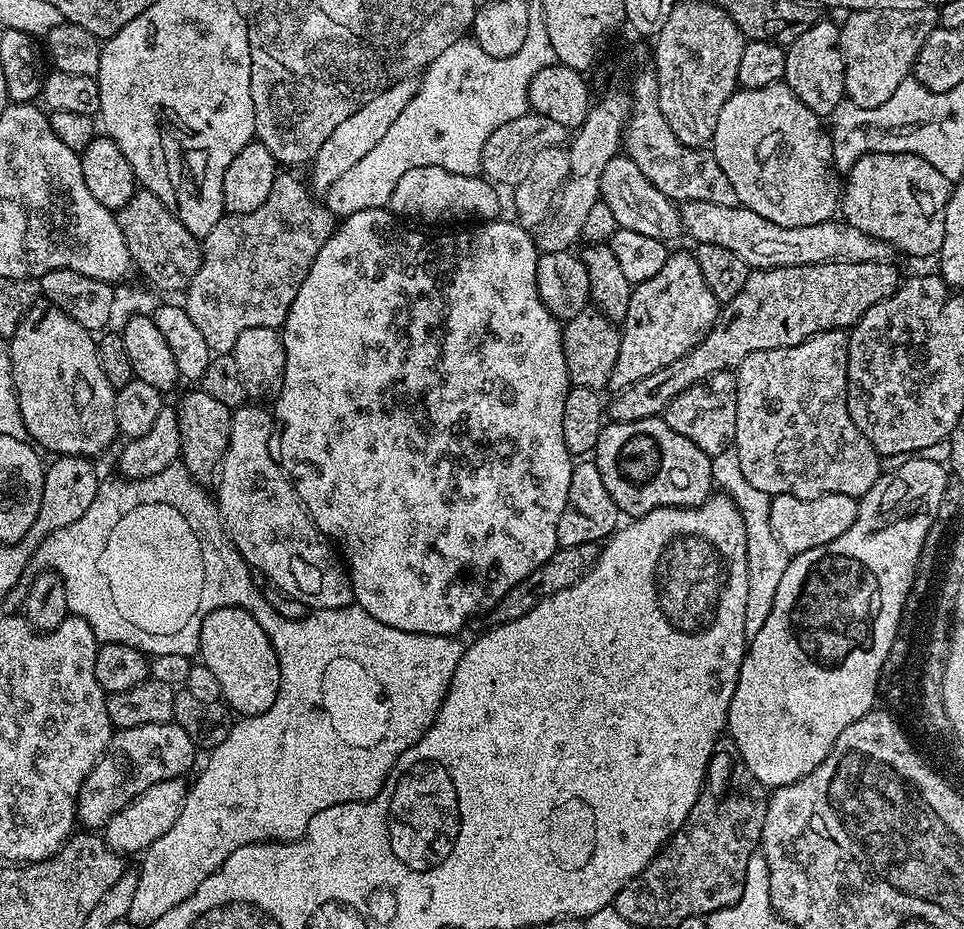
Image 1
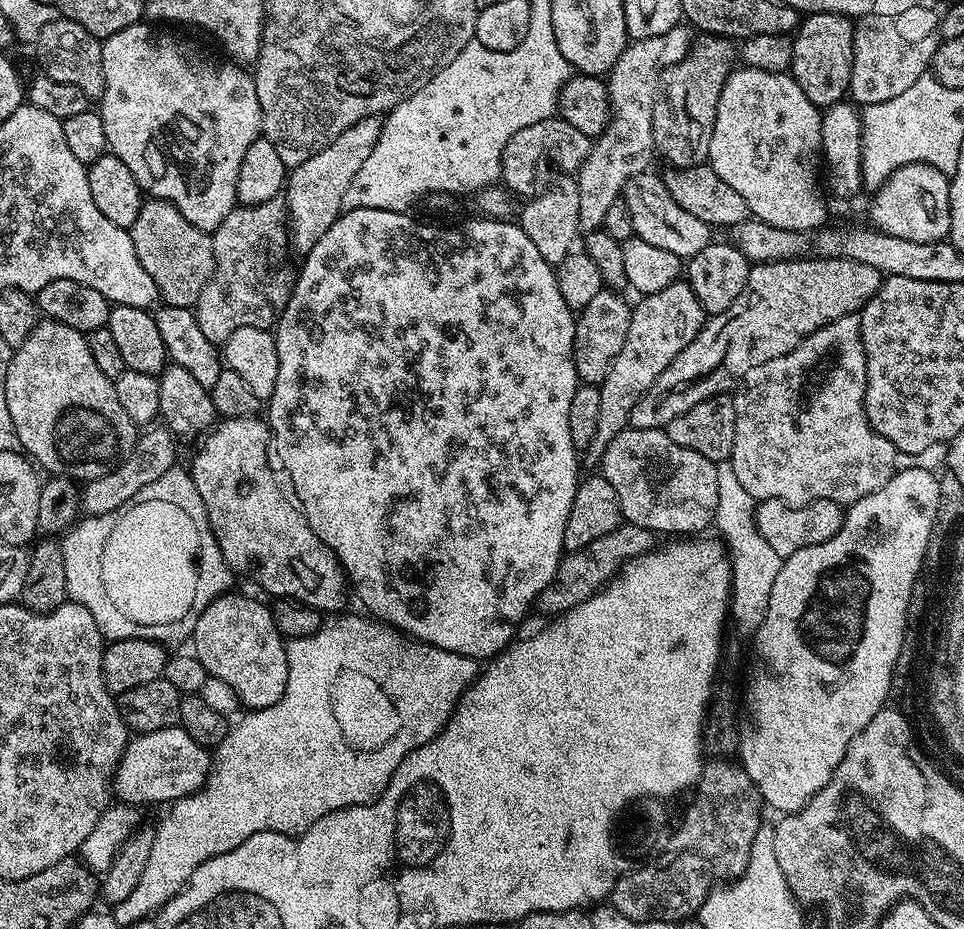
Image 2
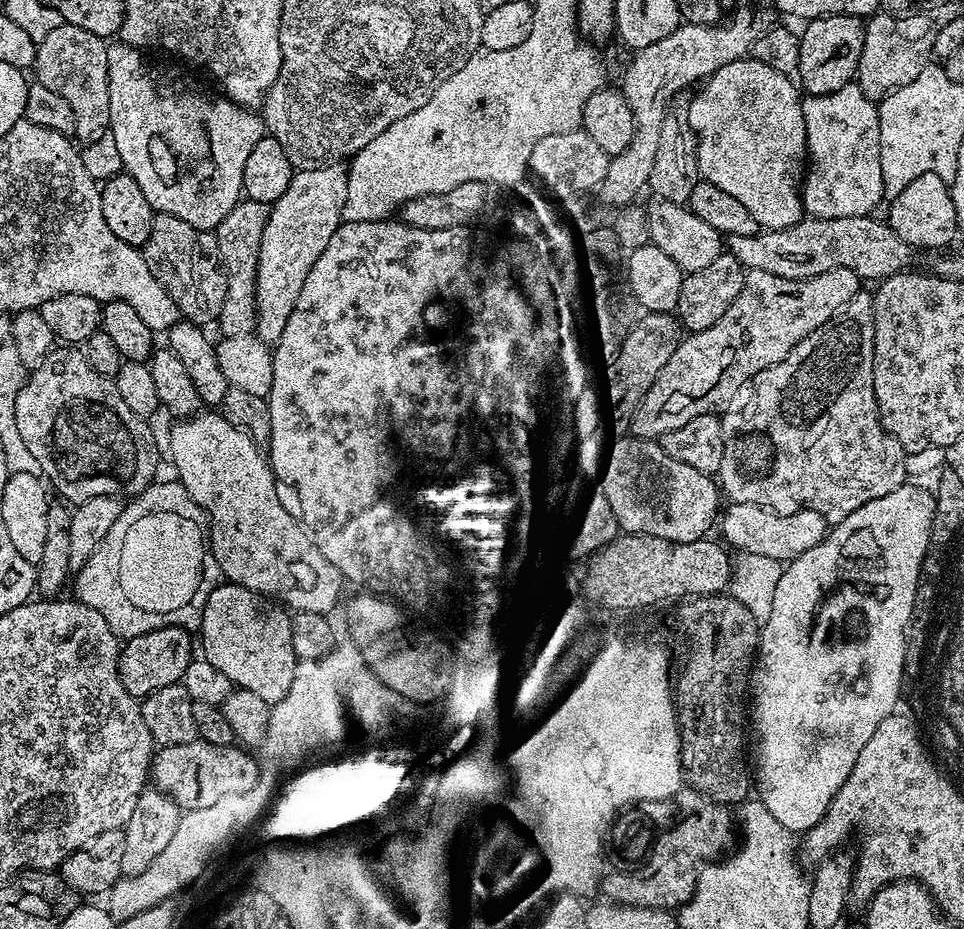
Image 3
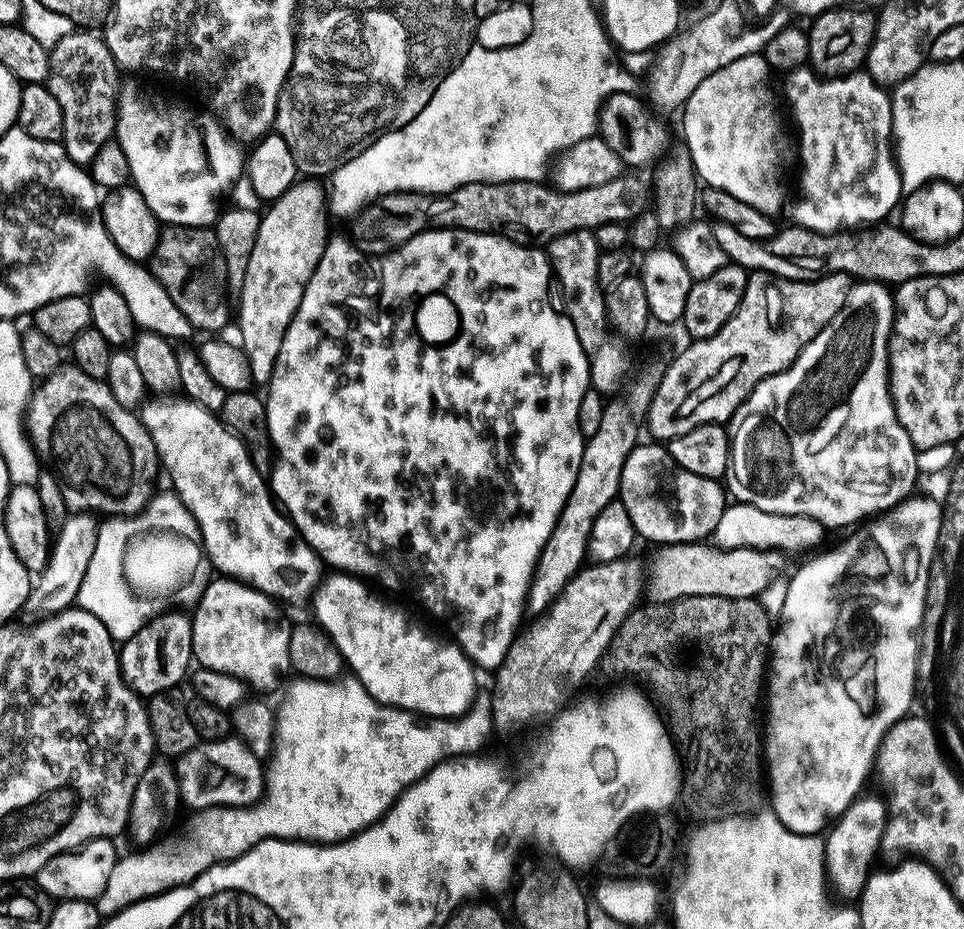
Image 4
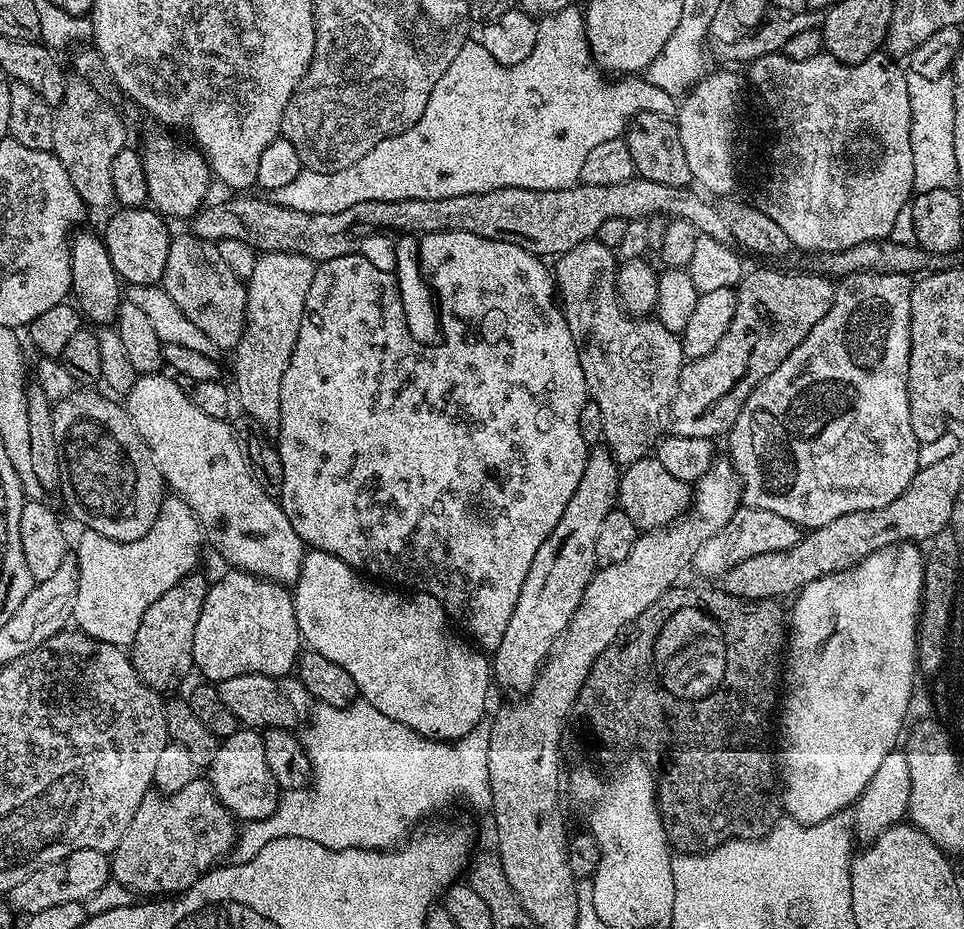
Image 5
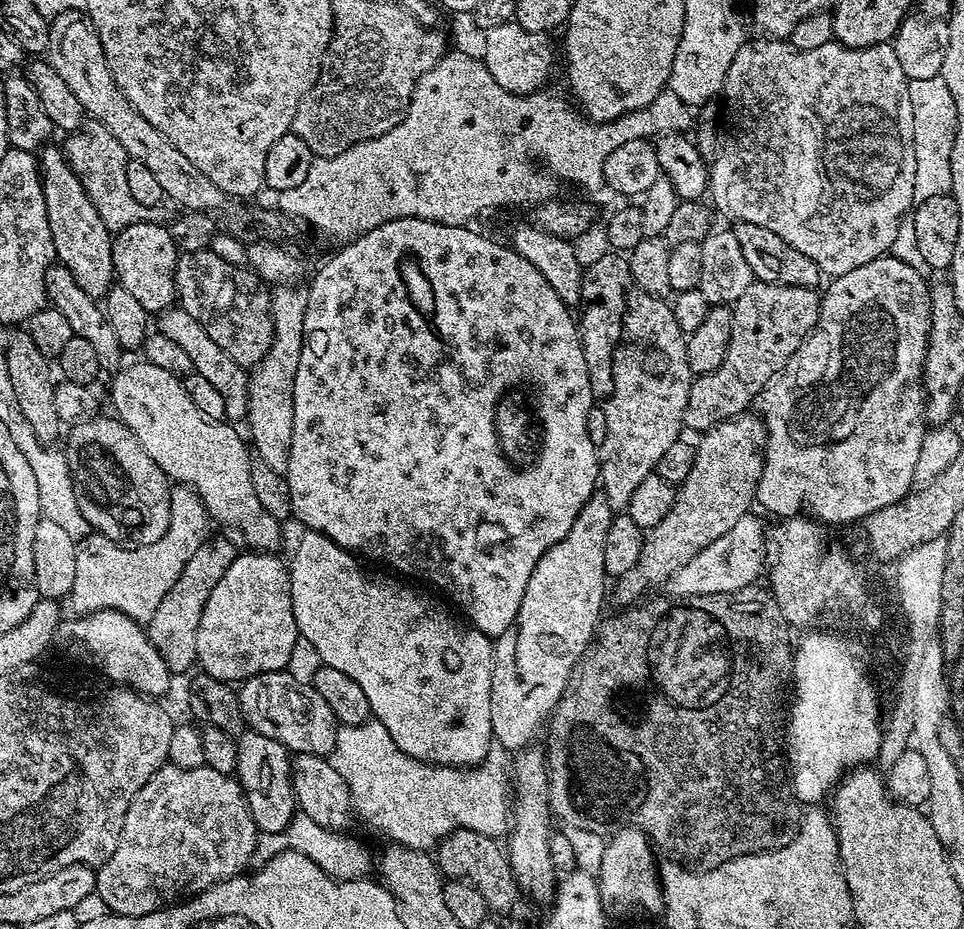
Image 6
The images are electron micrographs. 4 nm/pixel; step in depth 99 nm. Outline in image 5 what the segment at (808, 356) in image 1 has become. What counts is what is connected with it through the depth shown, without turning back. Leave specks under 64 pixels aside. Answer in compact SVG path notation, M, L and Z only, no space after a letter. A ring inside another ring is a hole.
M855 272L849 276L843 277L836 284L836 293L834 294L834 302L830 306L830 310L826 314L826 318L822 318L822 322L818 322L818 326L814 326L814 330L810 330L810 334L801 342L796 349L789 354L782 362L782 366L778 366L778 370L774 370L774 374L770 374L759 384L746 398L746 402L742 406L742 410L738 414L738 418L734 422L734 426L726 433L726 441L728 440L728 452L732 464L736 467L736 473L740 476L740 486L742 489L742 500L749 508L757 508L758 510L770 510L770 514L782 514L784 518L799 524L801 529L811 530L818 526L826 526L826 522L834 522L834 518L842 518L842 514L854 514L858 510L878 510L878 506L886 506L886 502L894 502L894 498L898 498L906 490L906 486L910 486L910 482L915 478L916 473L920 471L918 454L920 441L916 439L914 434L914 426L910 426L910 398L908 397L908 363L910 362L910 294L912 293L913 281L909 279L903 272Z

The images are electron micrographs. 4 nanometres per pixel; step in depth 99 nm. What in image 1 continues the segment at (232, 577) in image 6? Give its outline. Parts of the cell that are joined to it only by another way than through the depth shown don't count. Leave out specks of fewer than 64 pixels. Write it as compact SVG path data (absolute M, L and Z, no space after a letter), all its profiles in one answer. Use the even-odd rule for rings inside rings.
M215 608L202 622L199 659L218 678L223 703L241 717L257 716L276 700L280 663L266 630L244 608Z

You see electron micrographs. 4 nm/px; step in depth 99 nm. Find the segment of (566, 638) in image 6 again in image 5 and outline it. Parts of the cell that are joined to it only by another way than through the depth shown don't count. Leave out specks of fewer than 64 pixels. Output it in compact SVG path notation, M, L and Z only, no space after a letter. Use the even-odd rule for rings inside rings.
M596 446L589 451L586 470L582 470L582 482L578 482L574 498L566 502L558 526L554 526L546 542L538 546L538 554L534 554L534 562L530 562L530 571L526 573L526 582L522 582L522 594L518 594L514 614L510 614L510 622L506 622L506 634L502 634L502 642L494 649L490 668L495 683L497 680L502 687L520 692L516 694L527 693L540 675L545 660L568 629L586 586L596 573L598 534L606 514L617 507L620 473L621 469L607 447Z

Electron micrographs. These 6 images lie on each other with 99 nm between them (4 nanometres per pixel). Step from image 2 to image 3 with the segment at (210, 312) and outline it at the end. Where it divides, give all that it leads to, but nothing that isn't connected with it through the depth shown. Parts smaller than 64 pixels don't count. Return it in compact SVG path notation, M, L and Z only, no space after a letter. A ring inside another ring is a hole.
M244 198L222 218L214 230L220 247L220 263L224 265L226 278L226 296L220 310L219 335L237 336L243 332L252 332L256 326L256 263L262 240L262 230L268 221L269 205Z

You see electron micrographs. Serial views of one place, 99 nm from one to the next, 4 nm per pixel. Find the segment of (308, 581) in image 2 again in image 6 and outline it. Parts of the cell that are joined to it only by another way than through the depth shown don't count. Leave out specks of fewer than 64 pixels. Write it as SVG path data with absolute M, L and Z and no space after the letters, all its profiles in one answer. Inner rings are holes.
M147 362L139 363L129 363L111 377L115 415L131 430L134 438L138 438L142 450L158 462L169 481L198 493L213 525L221 524L226 531L233 532L228 534L241 545L244 543L245 549L254 552L276 550L282 524L262 508L258 494L254 494L253 457L245 437L240 437L231 423L207 420L198 406L190 402L190 394L186 394L181 377Z

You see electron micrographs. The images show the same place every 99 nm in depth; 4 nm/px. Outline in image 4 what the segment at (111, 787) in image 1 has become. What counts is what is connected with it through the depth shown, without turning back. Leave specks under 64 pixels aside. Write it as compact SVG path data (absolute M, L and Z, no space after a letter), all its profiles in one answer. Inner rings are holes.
M239 738L227 740L209 740L200 742L186 753L182 753L175 761L176 775L180 778L180 799L193 810L206 808L222 808L225 806L253 805L264 795L265 765Z

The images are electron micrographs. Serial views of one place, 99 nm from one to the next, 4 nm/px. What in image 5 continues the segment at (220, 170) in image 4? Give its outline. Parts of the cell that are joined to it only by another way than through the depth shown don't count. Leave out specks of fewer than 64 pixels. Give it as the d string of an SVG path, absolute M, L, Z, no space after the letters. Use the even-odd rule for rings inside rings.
M171 131L160 132L150 133L144 140L144 148L142 147L149 201L154 205L155 211L165 217L186 216L186 218L192 218L209 199L209 197L207 198L208 187L214 184L212 169L199 148L191 143L188 143L189 145L179 144L172 137L175 135Z

